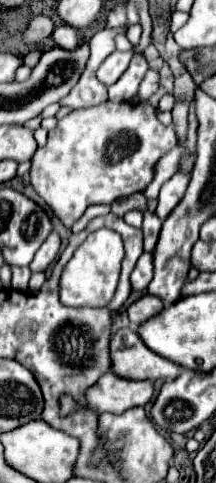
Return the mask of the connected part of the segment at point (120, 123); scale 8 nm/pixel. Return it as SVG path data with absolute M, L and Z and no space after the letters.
M104 101L96 107L72 111L70 115L60 119L52 131L48 131L46 145L40 147L32 157L30 185L46 201L46 205L62 221L62 225L70 229L90 205L96 203L110 205L120 197L128 197L132 193L146 189L148 181L152 181L152 167L174 145L176 145L174 127L172 125L164 127L162 123L158 123L156 109L148 101L138 105Z

